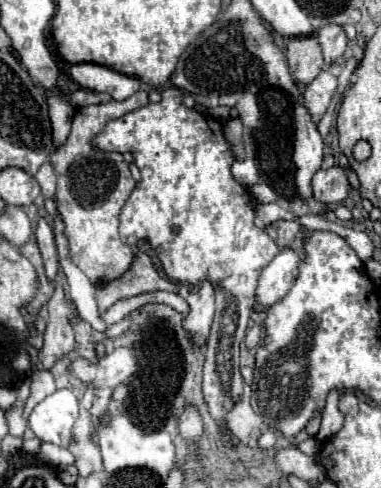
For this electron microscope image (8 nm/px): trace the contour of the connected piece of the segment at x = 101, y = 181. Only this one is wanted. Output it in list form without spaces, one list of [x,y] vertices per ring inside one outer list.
[[[139,90],[123,102],[111,100],[107,104],[79,108],[73,116],[73,128],[67,138],[67,144],[55,150],[51,156],[51,164],[57,174],[55,198],[65,222],[71,260],[93,284],[107,284],[111,280],[121,278],[133,262],[133,248],[123,244],[119,238],[119,214],[127,198],[131,196],[135,182],[131,178],[129,164],[123,160],[123,156],[95,150],[91,146],[91,138],[101,132],[109,120],[121,118],[123,114],[141,108],[147,102],[147,92]]]

